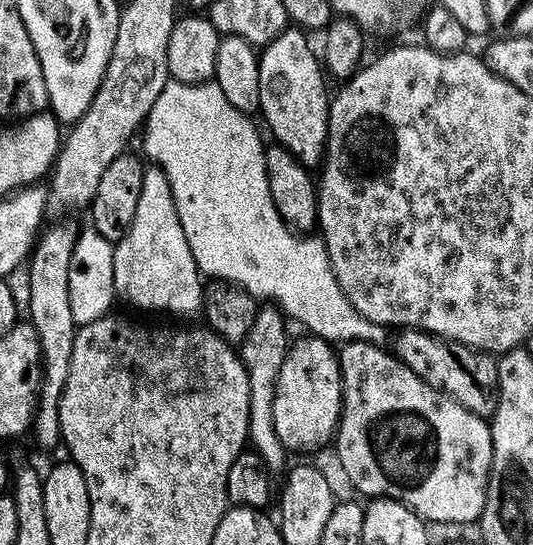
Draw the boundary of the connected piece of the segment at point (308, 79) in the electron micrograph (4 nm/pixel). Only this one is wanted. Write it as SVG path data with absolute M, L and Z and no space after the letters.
M287 29L281 32L280 35L274 37L272 41L262 47L259 52L260 57L260 68L258 69L258 89L260 90L260 109L259 114L264 115L264 119L268 122L268 127L272 130L272 135L279 146L284 147L290 153L294 153L294 157L298 157L300 162L309 169L316 169L321 166L324 158L324 148L328 145L328 105L330 102L330 91L324 88L324 79L326 80L325 72L322 70L321 60L312 52L312 47L308 44L309 36L300 29Z

